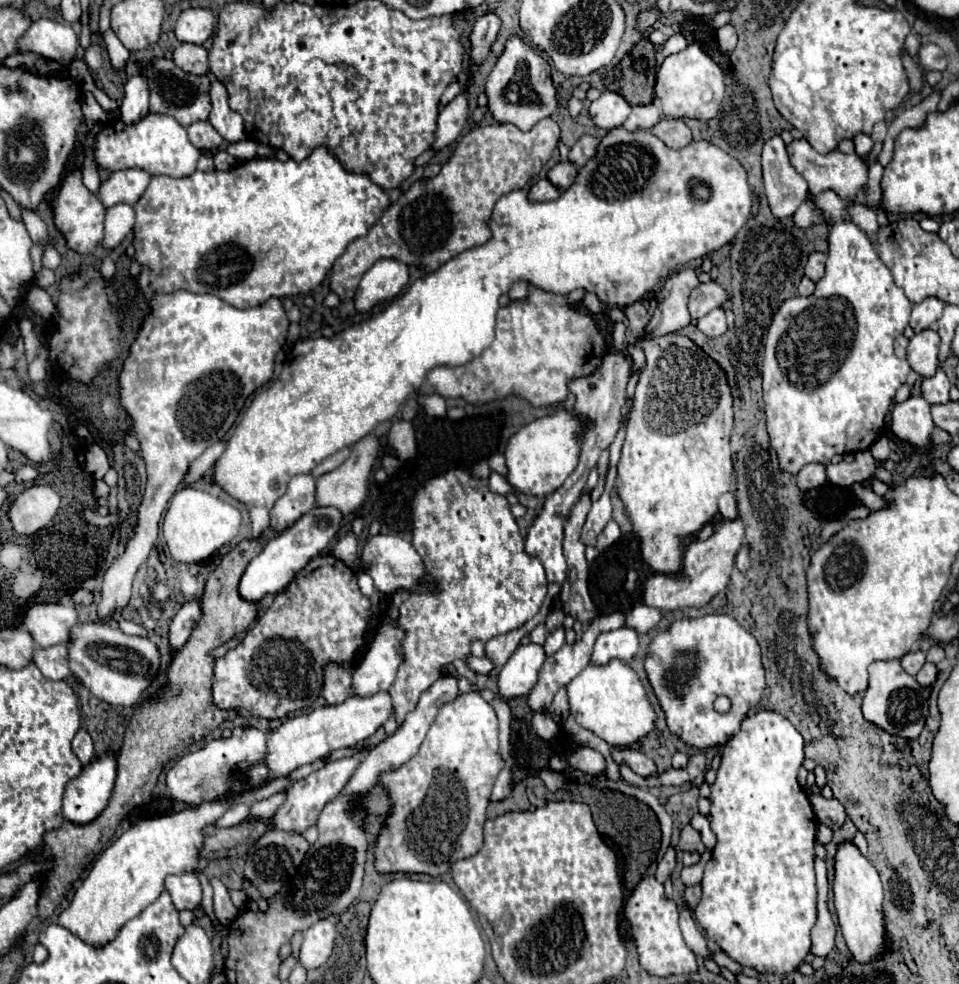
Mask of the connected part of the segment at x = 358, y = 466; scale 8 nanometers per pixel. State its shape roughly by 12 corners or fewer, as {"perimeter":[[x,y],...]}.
{"perimeter":[[368,435],[316,481],[318,505],[356,511],[380,447]]}

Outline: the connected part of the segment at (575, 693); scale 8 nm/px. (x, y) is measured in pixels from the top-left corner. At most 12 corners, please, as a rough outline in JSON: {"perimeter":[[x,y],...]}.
{"perimeter":[[614,659],[568,683],[570,713],[610,747],[634,745],[656,713]]}

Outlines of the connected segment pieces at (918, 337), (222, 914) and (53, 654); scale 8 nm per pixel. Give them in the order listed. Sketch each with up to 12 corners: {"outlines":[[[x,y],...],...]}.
{"outlines":[[[924,329],[910,339],[908,363],[920,377],[936,373],[940,337]],[[220,879],[214,887],[214,915],[224,927],[238,917],[230,893]],[[64,643],[36,649],[32,661],[48,679],[70,675]]]}

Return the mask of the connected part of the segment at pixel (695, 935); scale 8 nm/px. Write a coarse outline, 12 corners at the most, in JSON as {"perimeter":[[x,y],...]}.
{"perimeter":[[680,911],[686,945],[704,959],[712,959],[706,937],[698,931],[690,911]]}

